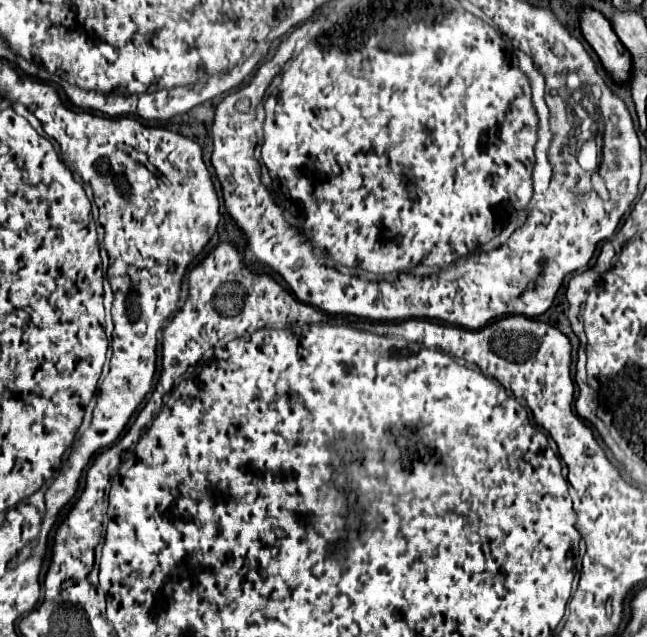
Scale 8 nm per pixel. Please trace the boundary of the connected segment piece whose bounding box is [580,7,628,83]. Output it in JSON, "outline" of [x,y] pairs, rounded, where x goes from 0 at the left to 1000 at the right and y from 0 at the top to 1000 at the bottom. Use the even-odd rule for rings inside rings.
{"outline":[[[900,11],[896,52],[921,80],[921,86],[927,89],[934,108],[946,118],[946,124],[955,130],[968,130],[971,127],[971,77],[964,77],[958,64],[952,64],[952,55],[946,52],[946,39],[940,39],[940,30],[915,11]]]}

